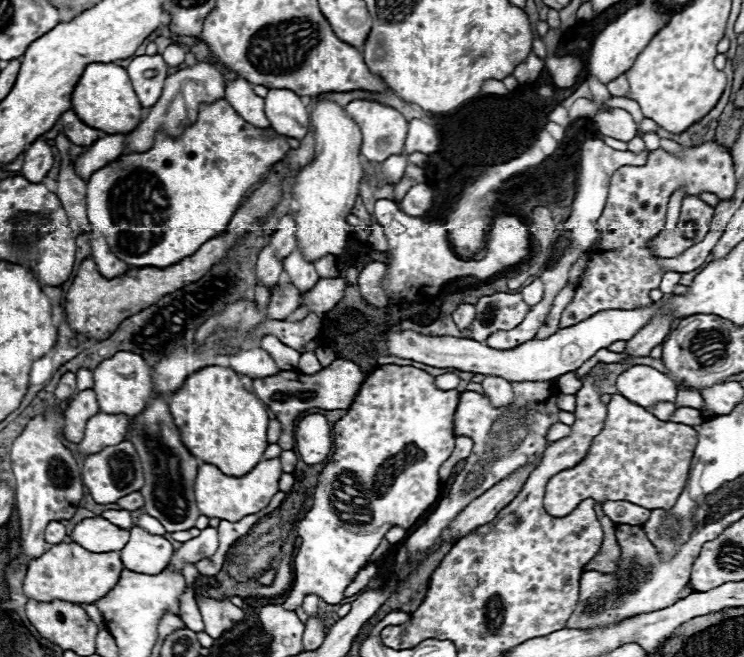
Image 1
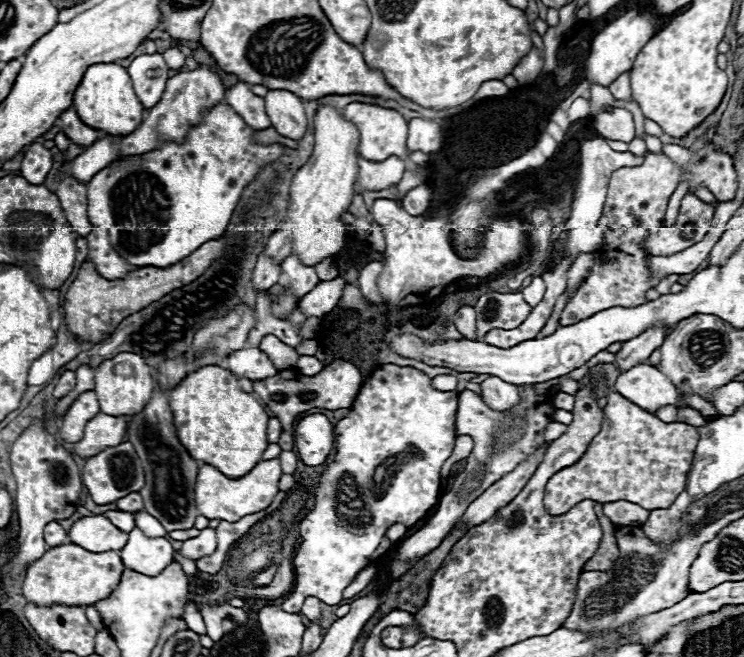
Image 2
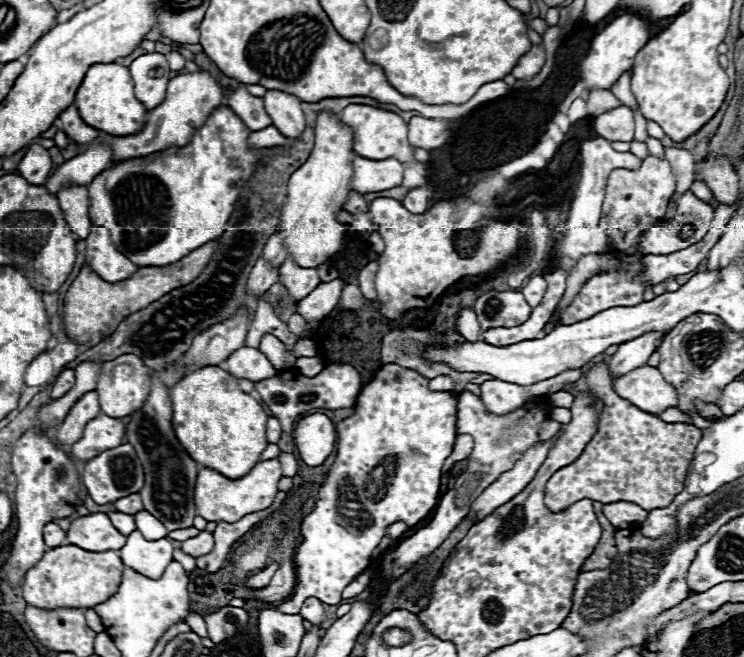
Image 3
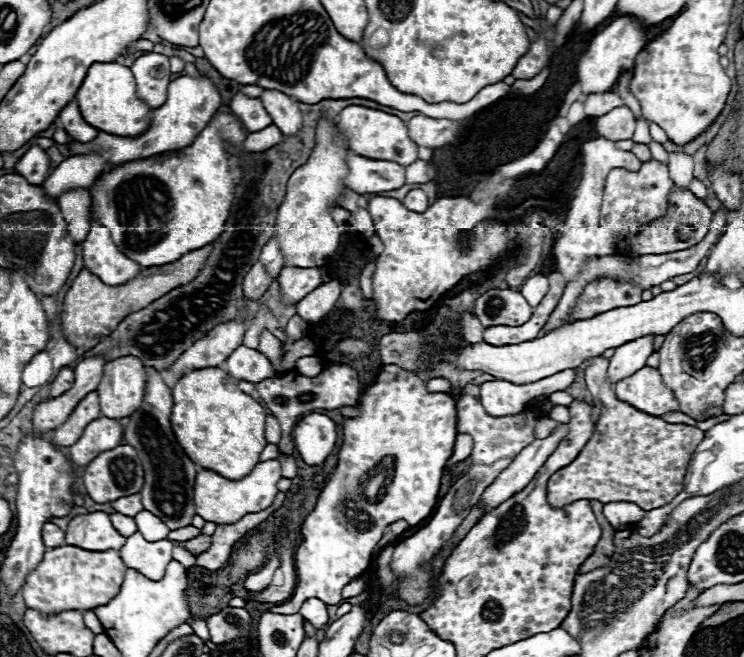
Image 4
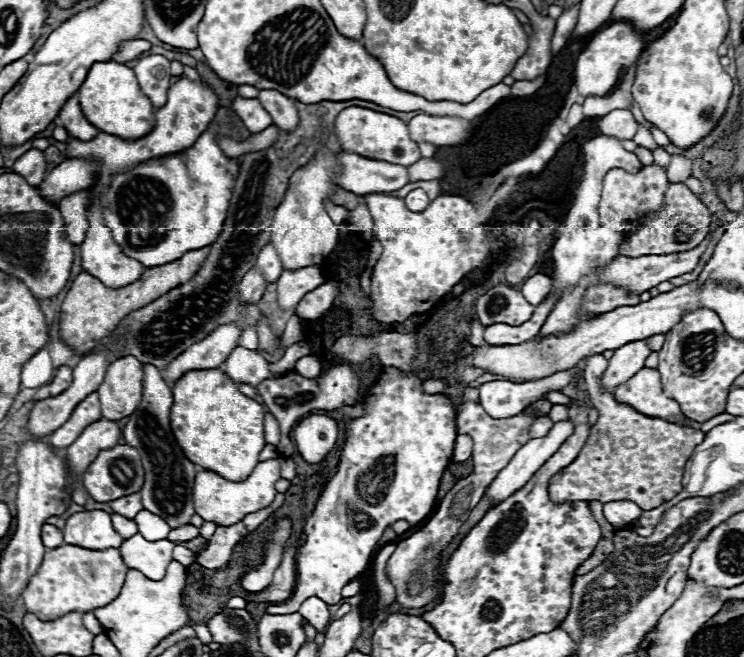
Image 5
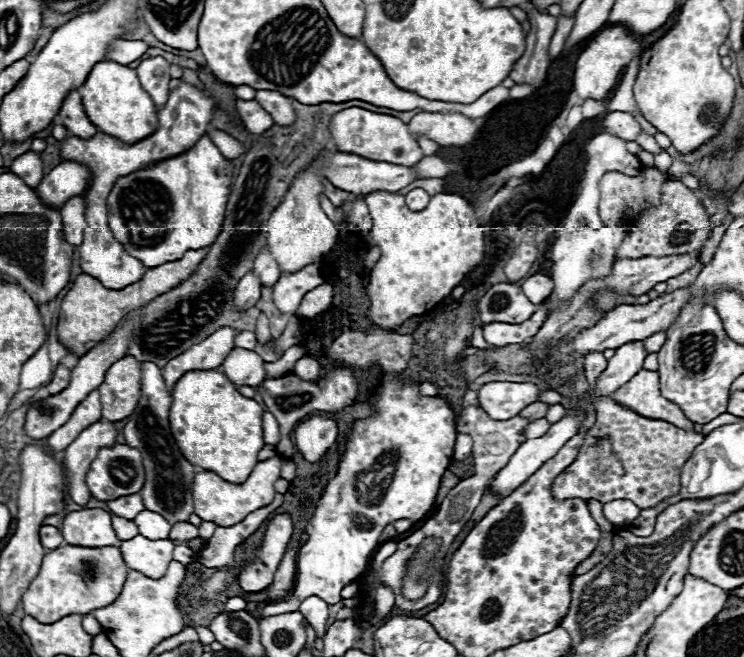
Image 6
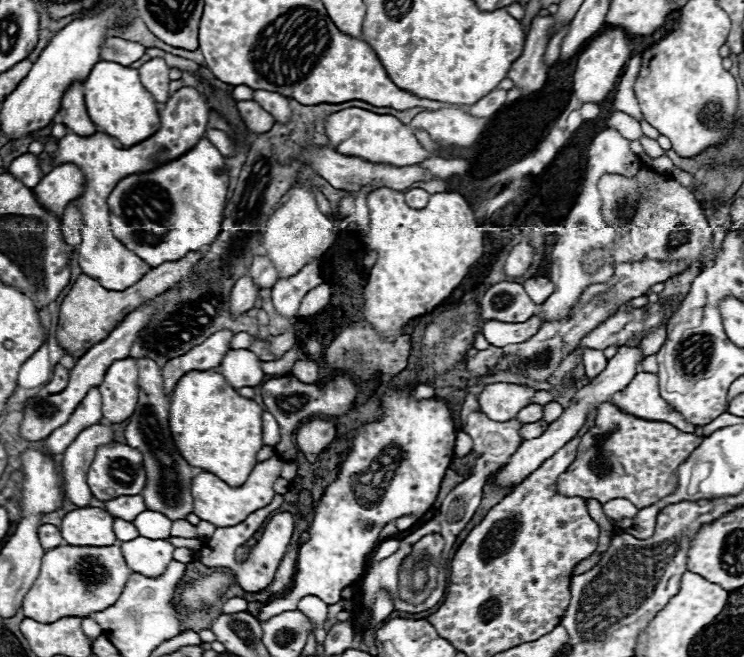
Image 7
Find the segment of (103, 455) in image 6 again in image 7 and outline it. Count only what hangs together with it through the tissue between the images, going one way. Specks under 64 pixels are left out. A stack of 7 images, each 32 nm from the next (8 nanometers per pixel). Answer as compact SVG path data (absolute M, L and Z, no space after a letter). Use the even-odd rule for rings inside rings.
M112 442L96 450L88 472L88 486L98 500L134 496L142 492L142 484L146 484L146 472L142 468L142 454L136 448Z

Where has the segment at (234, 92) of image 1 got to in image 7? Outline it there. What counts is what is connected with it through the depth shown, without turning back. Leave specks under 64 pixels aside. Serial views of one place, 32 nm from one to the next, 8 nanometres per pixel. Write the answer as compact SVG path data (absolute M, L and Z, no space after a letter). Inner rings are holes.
M240 100L236 106L238 106L238 112L240 112L240 116L246 122L250 132L264 134L264 132L268 132L274 126L274 118L264 108L260 108L258 102Z

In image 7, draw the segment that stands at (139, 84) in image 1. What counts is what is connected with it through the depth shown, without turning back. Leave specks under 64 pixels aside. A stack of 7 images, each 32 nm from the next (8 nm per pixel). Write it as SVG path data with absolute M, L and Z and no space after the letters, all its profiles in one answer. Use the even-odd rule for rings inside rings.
M152 58L138 68L142 86L154 96L154 100L158 104L164 104L170 96L170 92L168 92L168 84L170 84L168 72L170 72L170 68L164 62L164 58Z

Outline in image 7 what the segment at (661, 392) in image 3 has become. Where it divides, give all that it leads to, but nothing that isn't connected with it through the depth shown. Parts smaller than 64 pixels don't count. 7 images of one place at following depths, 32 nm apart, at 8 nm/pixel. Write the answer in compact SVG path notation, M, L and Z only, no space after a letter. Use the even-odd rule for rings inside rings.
M638 372L632 382L616 392L612 396L612 402L622 408L624 412L630 412L644 420L662 420L668 424L674 424L676 428L684 432L694 432L690 424L680 416L678 410L674 410L658 392L658 376L650 372Z

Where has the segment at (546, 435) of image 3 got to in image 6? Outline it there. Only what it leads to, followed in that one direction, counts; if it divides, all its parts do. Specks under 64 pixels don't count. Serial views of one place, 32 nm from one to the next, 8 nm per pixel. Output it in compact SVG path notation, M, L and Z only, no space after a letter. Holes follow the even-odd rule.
M538 418L538 420L534 420L528 428L526 428L526 436L528 438L538 438L538 436L544 436L546 432L548 432L548 428L550 428L552 424L546 420L546 418Z

